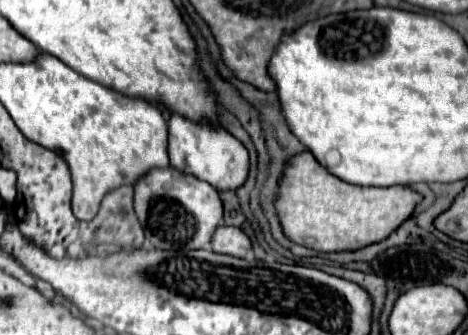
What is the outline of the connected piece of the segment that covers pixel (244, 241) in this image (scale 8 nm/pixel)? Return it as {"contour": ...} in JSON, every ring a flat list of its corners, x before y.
{"contour":[[218,226,212,236,212,250,218,254,244,258,250,252,250,238,240,228]]}

